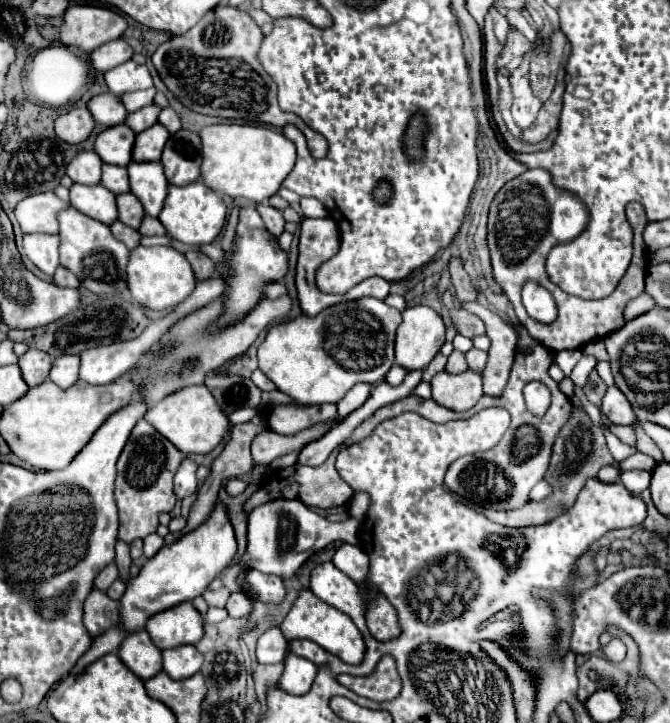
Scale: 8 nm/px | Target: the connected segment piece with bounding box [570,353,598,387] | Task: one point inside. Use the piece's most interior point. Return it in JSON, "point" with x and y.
{"point":[580,374]}

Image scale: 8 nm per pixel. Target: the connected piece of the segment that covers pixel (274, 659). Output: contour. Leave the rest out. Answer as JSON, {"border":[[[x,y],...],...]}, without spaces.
{"border":[[[274,627],[258,639],[256,657],[260,663],[280,663],[286,655],[286,649],[288,649],[288,641],[284,639],[282,631]]]}

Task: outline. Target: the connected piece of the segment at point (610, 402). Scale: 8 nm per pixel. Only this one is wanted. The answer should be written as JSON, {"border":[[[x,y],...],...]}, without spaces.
{"border":[[[608,387],[602,399],[602,413],[610,419],[610,423],[616,423],[616,425],[632,425],[636,421],[636,415],[628,399],[622,395],[618,387]]]}

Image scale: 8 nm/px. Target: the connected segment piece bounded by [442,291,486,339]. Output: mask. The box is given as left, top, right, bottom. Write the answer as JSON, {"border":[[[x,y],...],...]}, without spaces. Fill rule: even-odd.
{"border":[[[446,291],[444,295],[442,295],[442,301],[444,303],[448,303],[448,307],[450,307],[450,315],[452,315],[452,321],[454,321],[454,325],[456,325],[456,331],[460,333],[460,335],[464,335],[464,337],[468,337],[468,339],[474,339],[476,335],[484,335],[486,331],[484,331],[484,321],[480,319],[480,317],[476,317],[474,313],[470,313],[470,311],[464,311],[464,309],[452,309],[452,301],[450,301],[450,293]]]}

